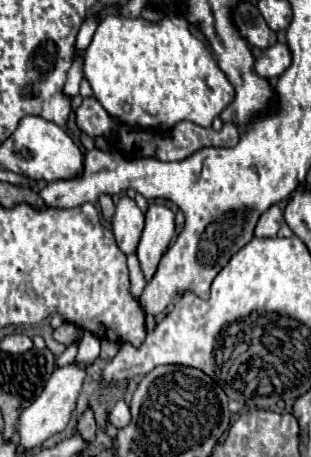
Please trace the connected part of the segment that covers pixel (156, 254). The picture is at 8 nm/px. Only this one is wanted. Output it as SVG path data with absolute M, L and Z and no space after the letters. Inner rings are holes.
M150 201L146 209L146 225L138 243L138 259L146 279L152 279L162 253L174 235L174 211L164 203Z

